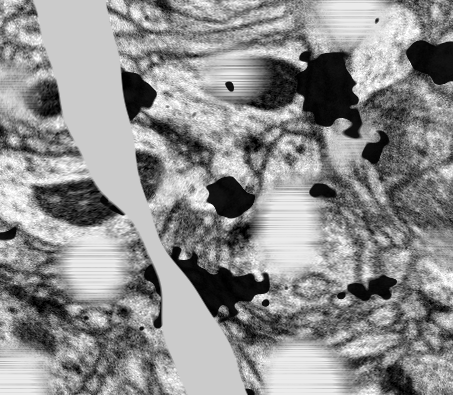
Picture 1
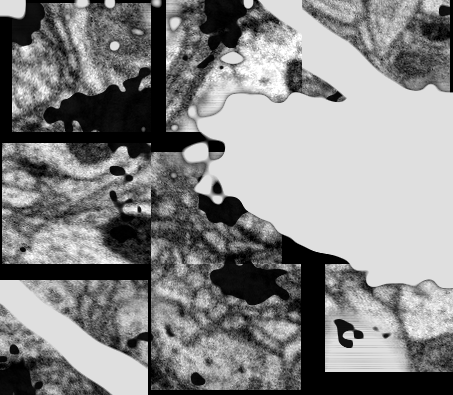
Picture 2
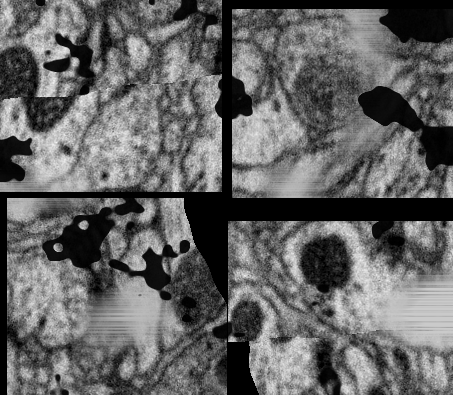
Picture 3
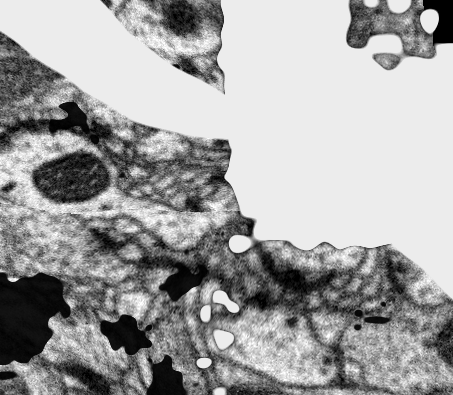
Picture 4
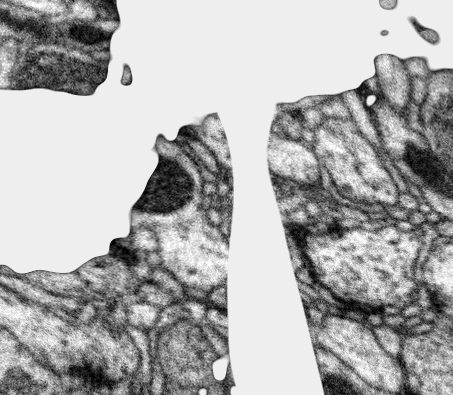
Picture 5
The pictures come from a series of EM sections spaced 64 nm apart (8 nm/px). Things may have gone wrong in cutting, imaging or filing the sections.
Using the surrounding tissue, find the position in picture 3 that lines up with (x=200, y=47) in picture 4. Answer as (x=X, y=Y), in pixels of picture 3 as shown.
(x=348, y=238)

